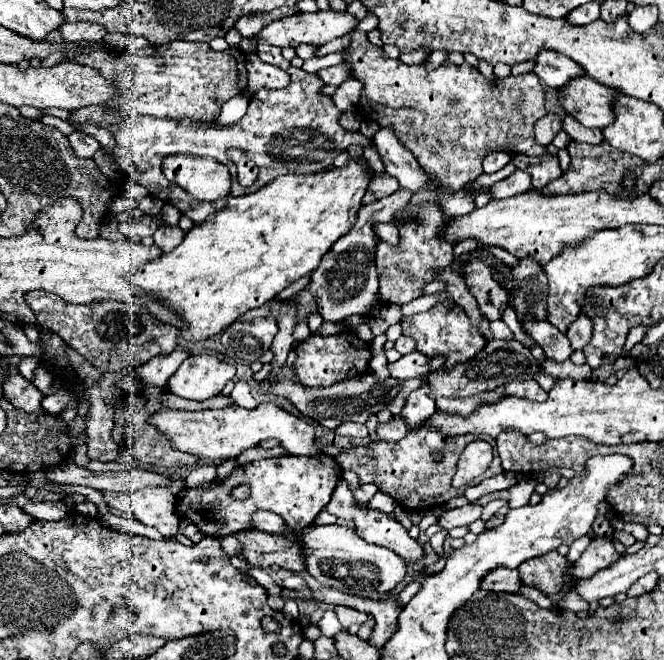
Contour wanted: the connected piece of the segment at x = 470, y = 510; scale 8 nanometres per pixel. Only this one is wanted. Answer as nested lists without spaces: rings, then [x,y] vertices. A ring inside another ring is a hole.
[[[466,504],[462,508],[454,508],[454,510],[446,510],[442,516],[440,516],[440,526],[450,530],[450,528],[456,528],[456,526],[468,526],[472,524],[474,520],[478,520],[482,514],[482,506],[478,504]]]

